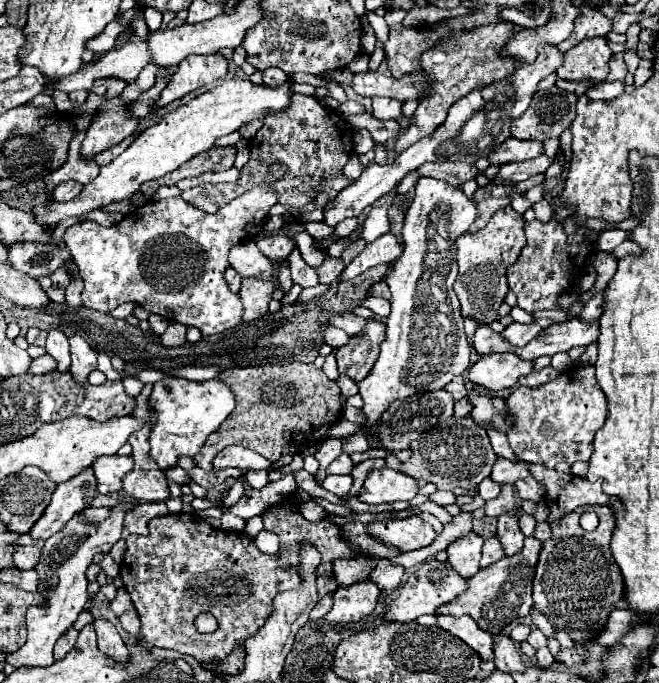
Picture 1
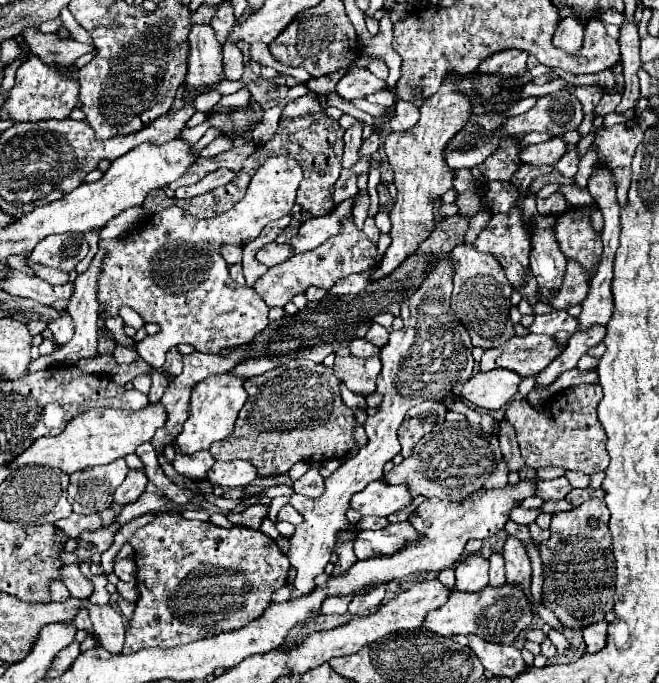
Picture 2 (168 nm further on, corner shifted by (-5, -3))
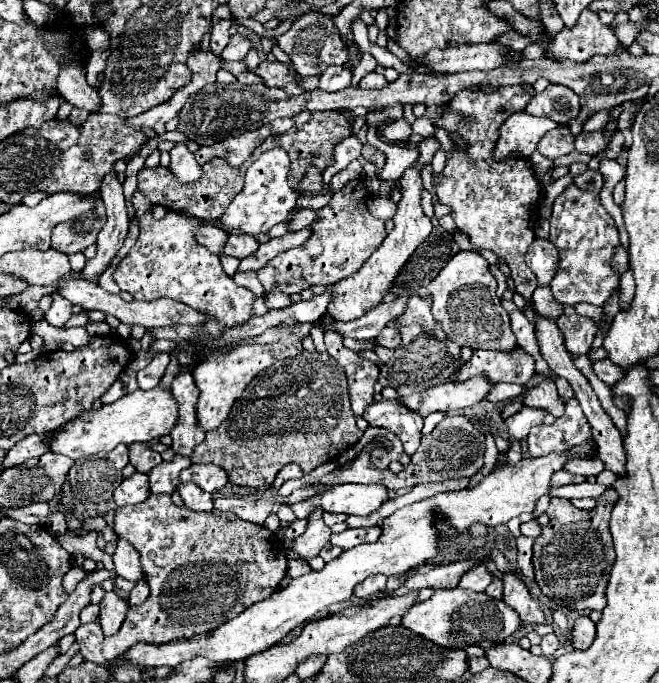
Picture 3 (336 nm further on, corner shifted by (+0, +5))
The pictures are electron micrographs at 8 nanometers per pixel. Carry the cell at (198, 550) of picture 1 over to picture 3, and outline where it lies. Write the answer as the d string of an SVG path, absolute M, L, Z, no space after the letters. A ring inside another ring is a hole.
M151 494L143 504L117 508L113 530L119 538L131 542L141 554L141 568L145 572L145 582L149 584L151 594L141 606L129 608L127 618L115 636L103 640L103 656L107 660L121 658L131 644L141 640L163 644L191 638L195 634L205 634L235 618L251 604L271 596L287 572L285 544L265 526L241 518L223 518L211 512L195 512L185 506L175 506L167 494Z

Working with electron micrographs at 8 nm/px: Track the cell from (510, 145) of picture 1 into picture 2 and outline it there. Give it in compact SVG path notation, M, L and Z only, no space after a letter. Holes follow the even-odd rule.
M552 138L542 144L526 146L520 154L522 162L532 164L532 166L542 166L542 164L554 164L558 162L566 152L566 142L562 138Z

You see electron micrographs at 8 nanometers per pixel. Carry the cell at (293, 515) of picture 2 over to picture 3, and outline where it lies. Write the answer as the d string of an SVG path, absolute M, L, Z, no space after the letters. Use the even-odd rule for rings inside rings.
M341 484L323 496L315 496L311 500L291 504L291 510L297 518L307 518L313 508L323 508L325 512L343 512L355 516L367 516L383 502L389 500L389 490L383 484Z

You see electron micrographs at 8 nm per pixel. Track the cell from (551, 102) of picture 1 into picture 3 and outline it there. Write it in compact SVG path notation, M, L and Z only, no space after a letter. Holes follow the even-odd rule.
M549 84L543 92L531 98L525 112L531 116L547 116L565 126L579 114L579 96L575 96L575 92L567 86Z

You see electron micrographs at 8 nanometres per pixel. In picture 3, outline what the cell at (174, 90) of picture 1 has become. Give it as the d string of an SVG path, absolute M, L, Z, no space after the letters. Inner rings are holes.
M233 34L227 48L223 50L223 60L225 62L241 62L241 60L245 60L249 50L251 50L251 42L241 34Z

